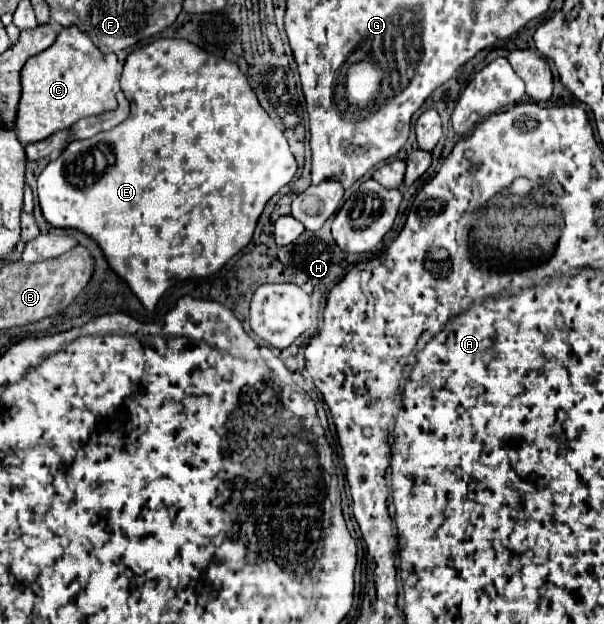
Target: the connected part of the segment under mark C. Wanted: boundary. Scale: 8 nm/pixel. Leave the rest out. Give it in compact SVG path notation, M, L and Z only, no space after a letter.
M63 28L55 42L29 58L21 70L21 102L17 110L17 136L23 144L39 142L55 130L71 128L77 120L115 110L115 82L123 65L114 53L103 54L79 28Z

